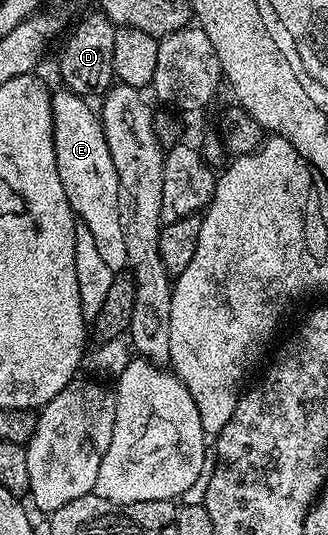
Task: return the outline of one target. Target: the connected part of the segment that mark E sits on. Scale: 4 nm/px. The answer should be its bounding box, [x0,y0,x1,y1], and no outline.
[52,90,128,273]

